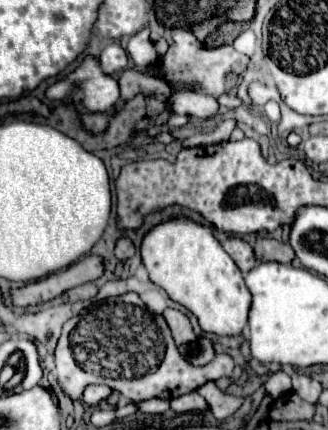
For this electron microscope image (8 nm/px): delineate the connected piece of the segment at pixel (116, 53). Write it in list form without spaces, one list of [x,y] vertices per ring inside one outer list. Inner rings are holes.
[[[108,45],[100,55],[100,67],[106,75],[116,75],[118,71],[126,69],[126,51],[120,45]]]

